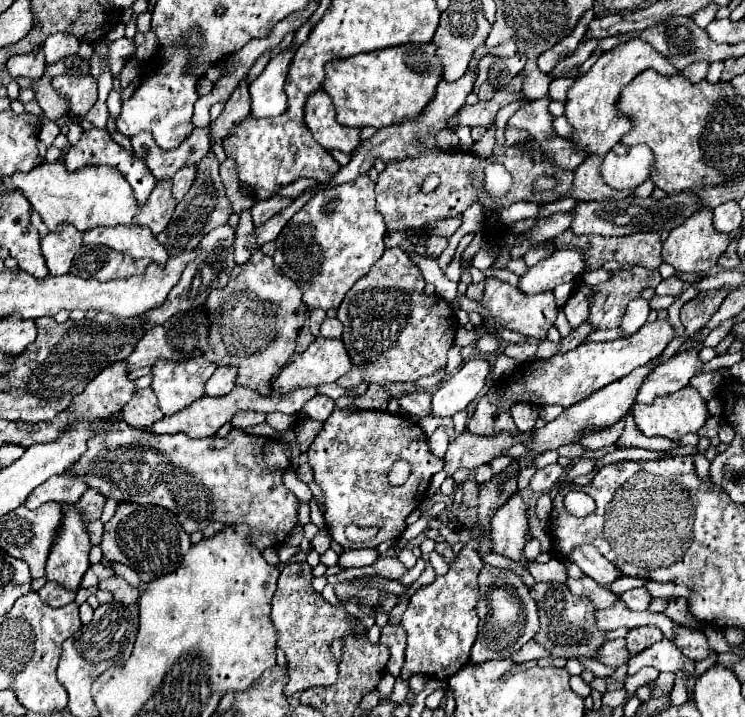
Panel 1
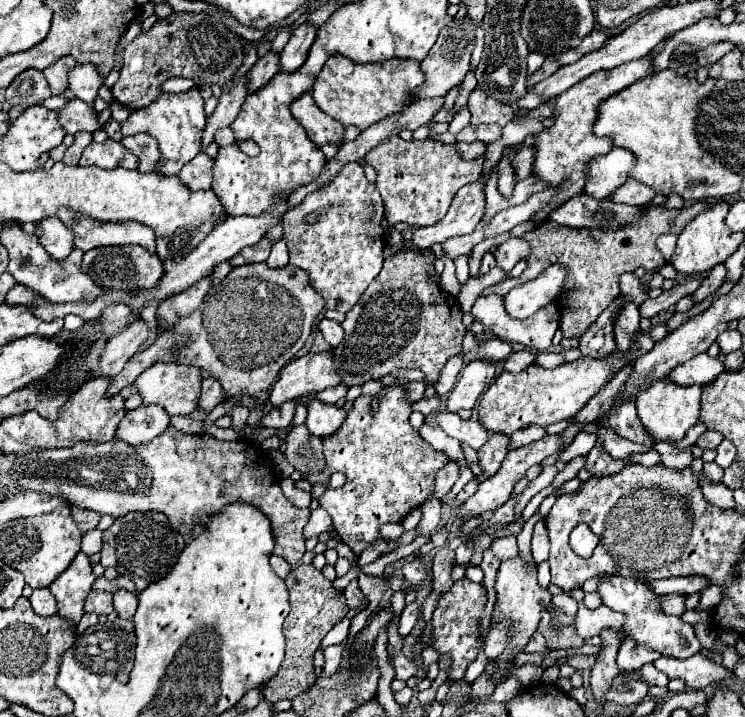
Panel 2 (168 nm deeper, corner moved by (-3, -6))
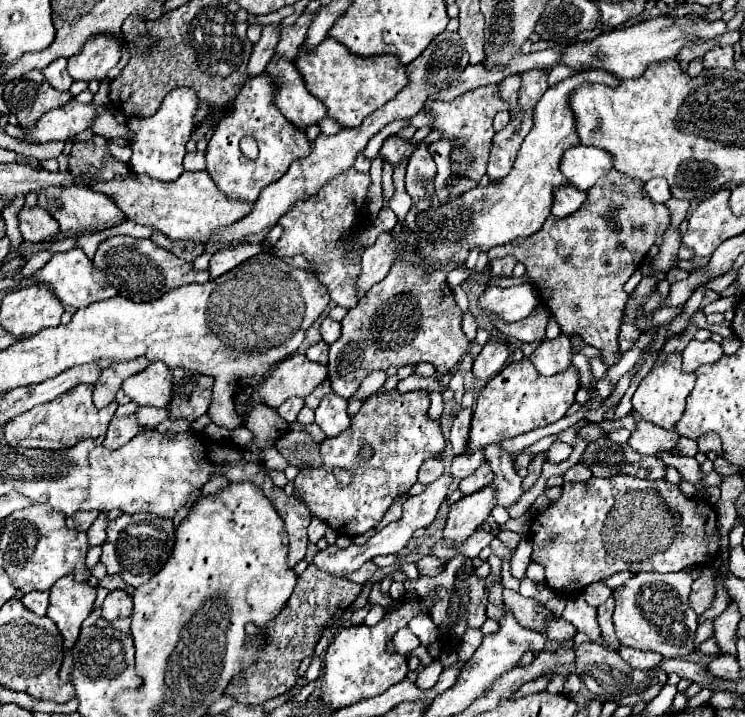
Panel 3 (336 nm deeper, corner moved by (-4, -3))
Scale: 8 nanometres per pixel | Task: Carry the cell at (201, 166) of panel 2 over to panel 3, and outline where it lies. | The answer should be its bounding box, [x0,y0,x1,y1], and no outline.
[184,152,206,170]

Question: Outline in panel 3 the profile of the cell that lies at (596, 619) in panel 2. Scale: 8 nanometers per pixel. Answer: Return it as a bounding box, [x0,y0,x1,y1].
[544,618,576,642]

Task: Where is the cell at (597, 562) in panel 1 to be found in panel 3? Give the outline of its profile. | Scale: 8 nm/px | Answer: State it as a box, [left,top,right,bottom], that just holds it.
[614,566,700,658]

